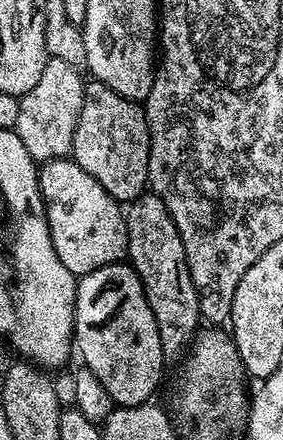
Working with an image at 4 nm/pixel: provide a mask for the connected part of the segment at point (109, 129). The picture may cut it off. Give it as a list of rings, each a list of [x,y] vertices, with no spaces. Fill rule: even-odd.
[[[97,81],[86,83],[84,105],[80,105],[80,117],[76,121],[76,133],[72,137],[72,158],[84,169],[92,173],[100,185],[119,204],[129,204],[131,199],[138,198],[148,187],[148,157],[150,156],[150,127],[146,124],[146,112],[135,100],[120,97],[108,85]]]

